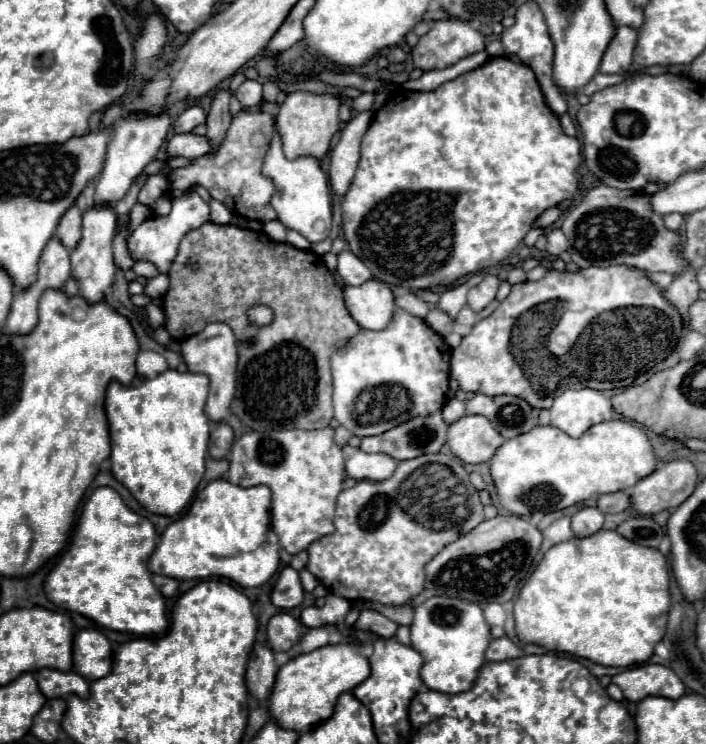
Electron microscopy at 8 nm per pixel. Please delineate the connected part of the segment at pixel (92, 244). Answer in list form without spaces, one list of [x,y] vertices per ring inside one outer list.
[[[90,208],[84,214],[82,222],[82,240],[78,246],[72,250],[72,278],[78,284],[80,296],[88,304],[98,304],[104,302],[106,290],[114,284],[116,278],[116,266],[112,260],[112,238],[116,232],[116,216],[112,208]]]

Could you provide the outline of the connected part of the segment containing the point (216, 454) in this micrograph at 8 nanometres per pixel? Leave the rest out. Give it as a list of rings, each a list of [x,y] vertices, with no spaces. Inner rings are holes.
[[[212,422],[212,438],[210,438],[210,456],[214,460],[222,460],[228,456],[230,446],[234,442],[234,432],[226,422]]]

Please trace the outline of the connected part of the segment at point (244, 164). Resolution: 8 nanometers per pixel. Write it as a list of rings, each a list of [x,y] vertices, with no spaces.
[[[238,112],[236,116],[232,116],[232,124],[218,152],[194,160],[194,164],[190,164],[188,168],[174,170],[170,176],[170,188],[174,192],[184,192],[190,184],[198,184],[204,186],[210,192],[210,196],[222,202],[232,214],[262,224],[276,220],[276,212],[270,204],[270,198],[274,196],[276,188],[274,182],[262,174],[262,162],[272,136],[274,116],[266,112]]]

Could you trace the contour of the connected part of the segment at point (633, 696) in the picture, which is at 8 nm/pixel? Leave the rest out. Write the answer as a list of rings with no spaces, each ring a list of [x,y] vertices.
[[[642,664],[630,670],[624,670],[612,676],[612,682],[622,690],[624,698],[638,704],[646,696],[664,696],[664,698],[680,698],[686,688],[680,678],[662,664]]]

